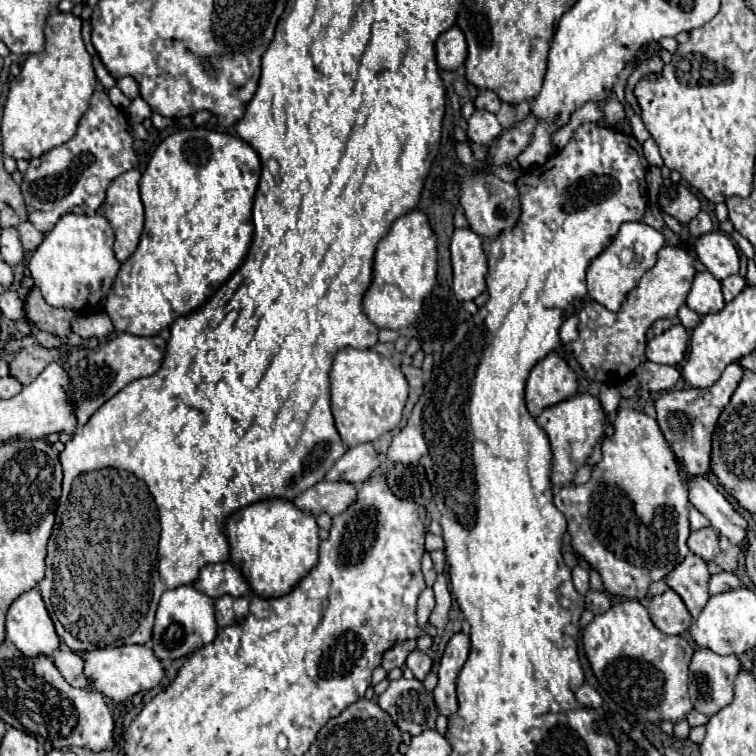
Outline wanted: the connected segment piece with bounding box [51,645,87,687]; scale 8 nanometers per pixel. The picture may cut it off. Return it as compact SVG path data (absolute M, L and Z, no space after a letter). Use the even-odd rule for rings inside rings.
M63 645L55 655L51 655L51 661L71 687L87 687L87 679L83 675L83 657L79 653L73 653Z

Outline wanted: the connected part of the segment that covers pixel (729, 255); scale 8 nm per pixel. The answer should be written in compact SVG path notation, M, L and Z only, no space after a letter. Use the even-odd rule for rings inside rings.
M717 229L717 231L701 235L695 241L695 249L697 249L699 261L707 267L707 271L715 279L723 281L729 275L739 273L741 259L739 259L737 247L729 239L729 235L725 235L723 231Z

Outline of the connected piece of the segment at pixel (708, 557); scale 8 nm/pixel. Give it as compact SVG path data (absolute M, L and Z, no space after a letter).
M707 527L707 529L699 529L699 531L693 531L689 535L689 541L687 541L689 549L699 555L703 561L713 561L717 551L719 551L719 537L715 533L713 527Z

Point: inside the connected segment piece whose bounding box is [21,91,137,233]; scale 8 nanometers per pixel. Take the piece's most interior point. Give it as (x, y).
(72, 178)

